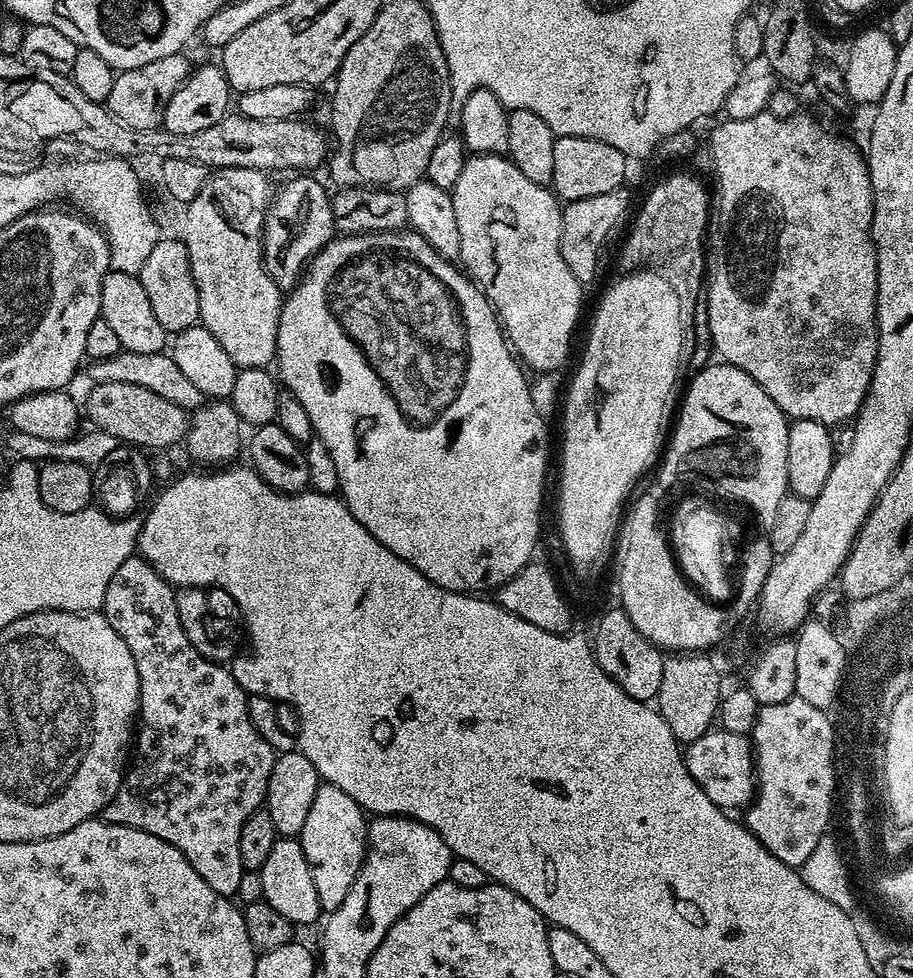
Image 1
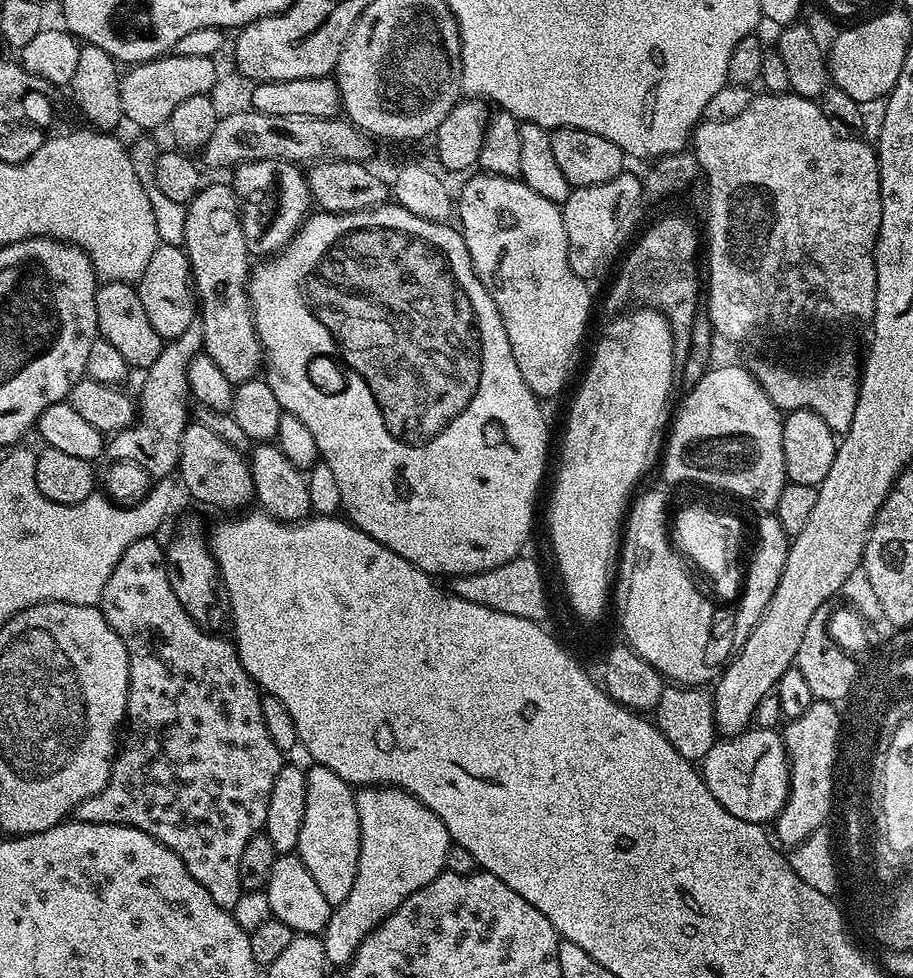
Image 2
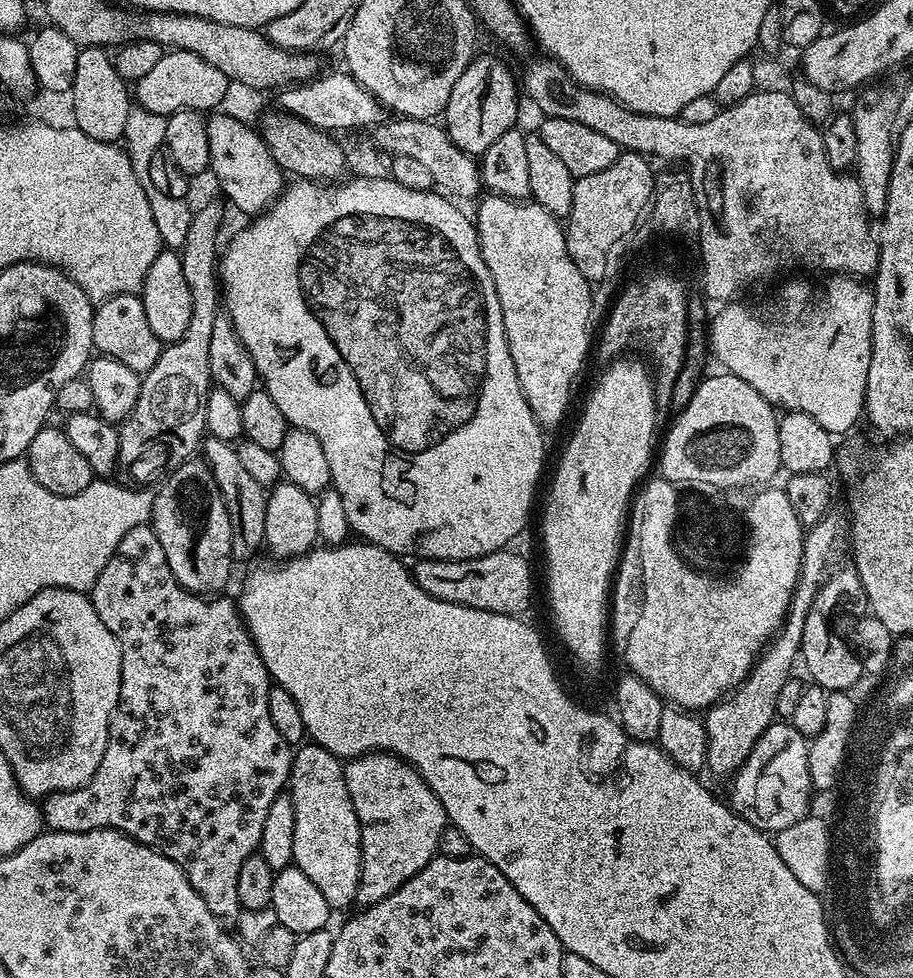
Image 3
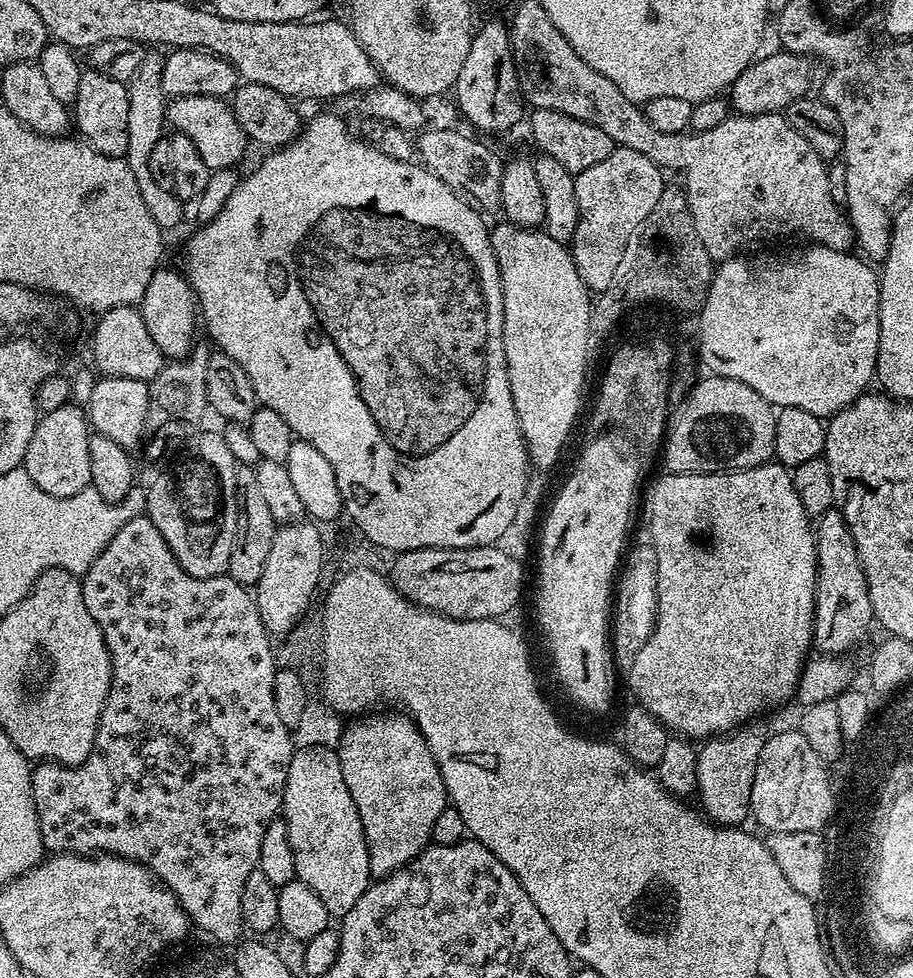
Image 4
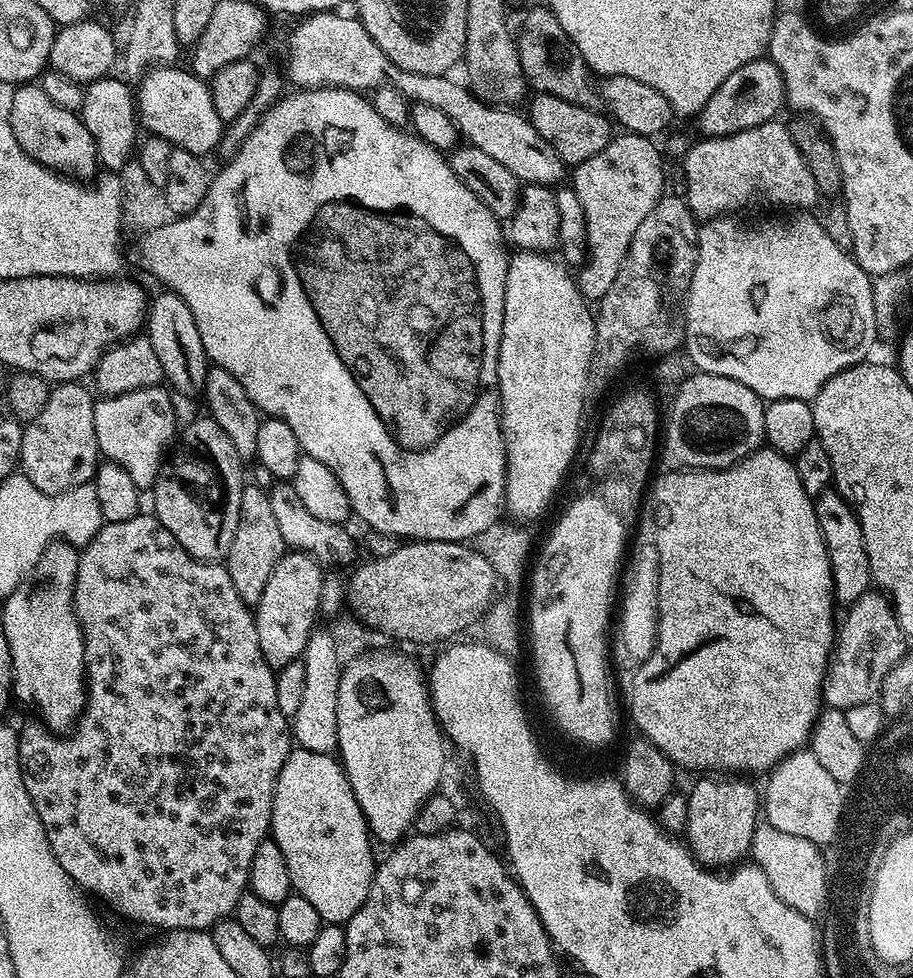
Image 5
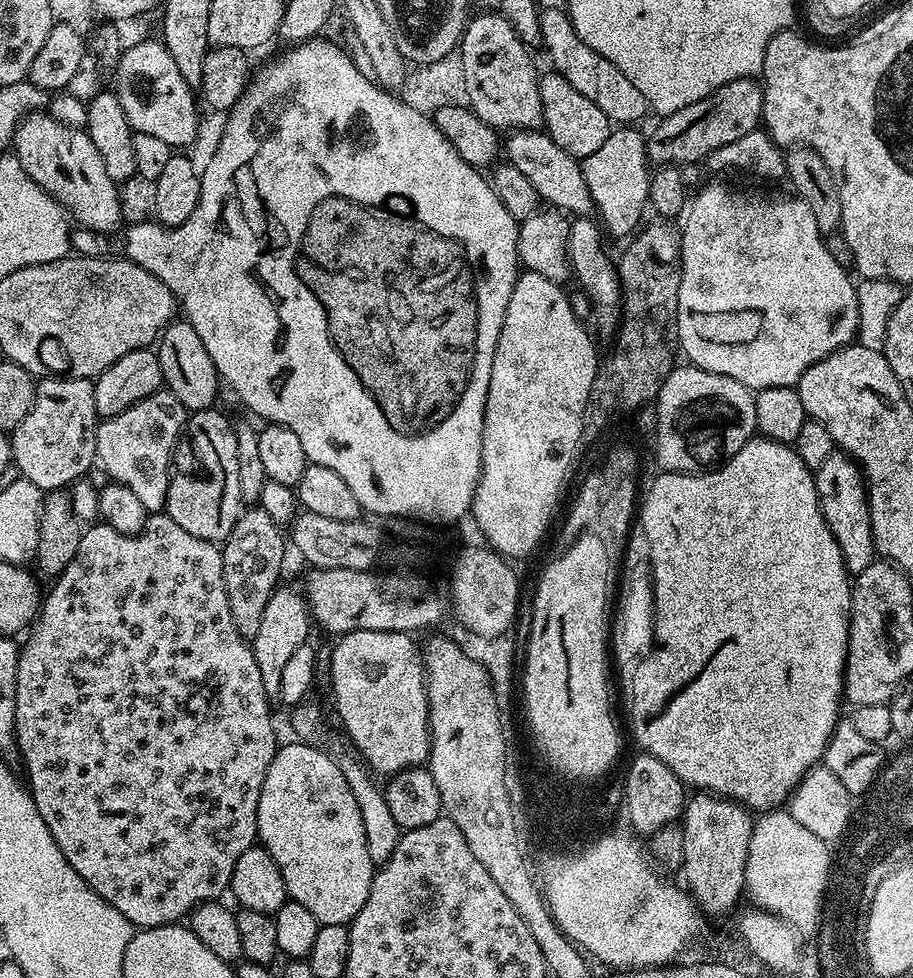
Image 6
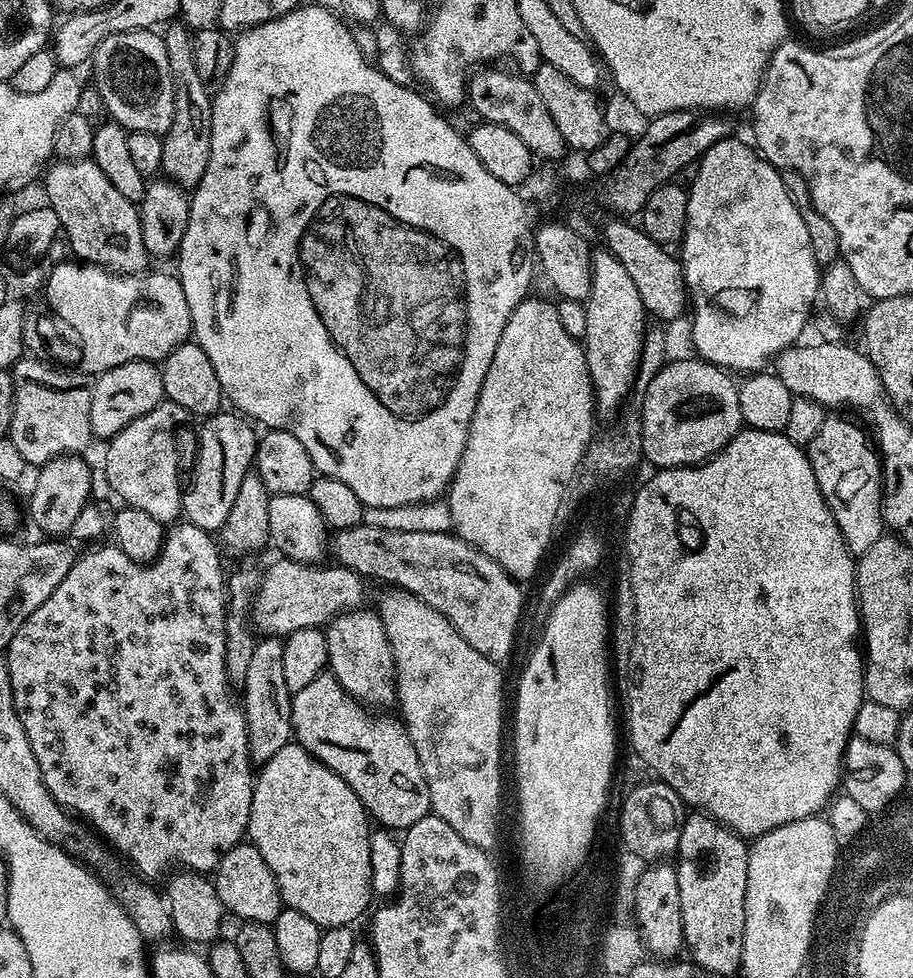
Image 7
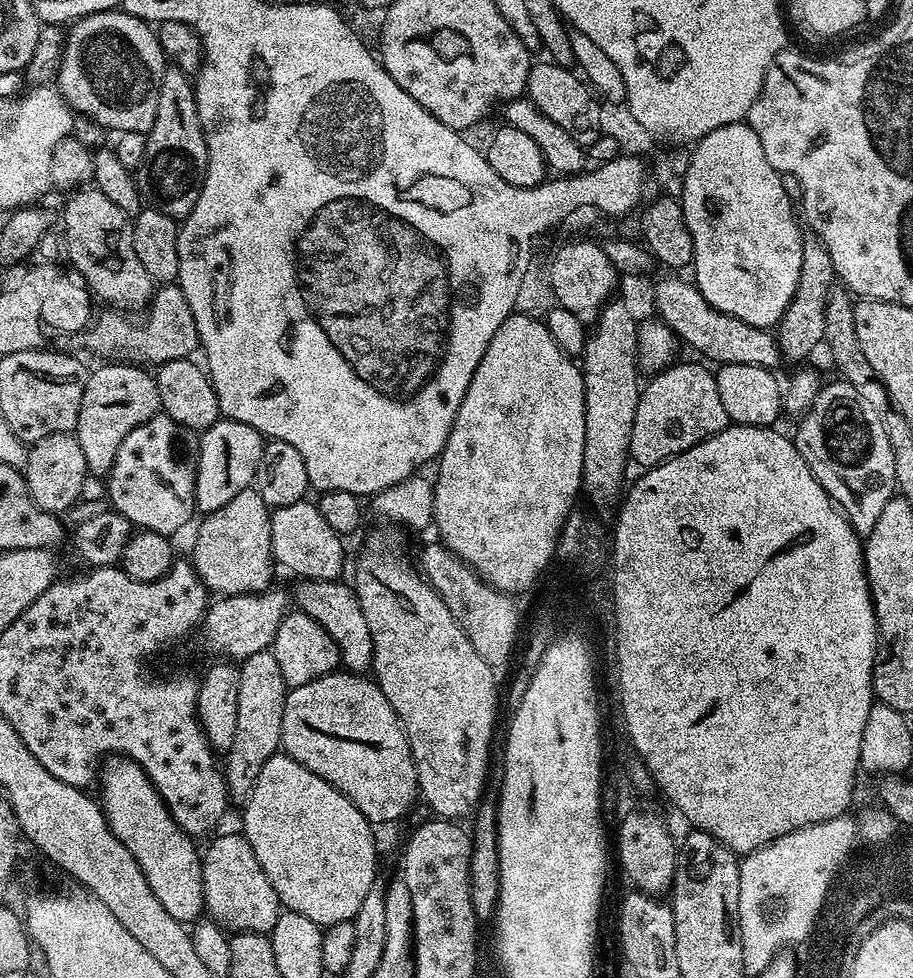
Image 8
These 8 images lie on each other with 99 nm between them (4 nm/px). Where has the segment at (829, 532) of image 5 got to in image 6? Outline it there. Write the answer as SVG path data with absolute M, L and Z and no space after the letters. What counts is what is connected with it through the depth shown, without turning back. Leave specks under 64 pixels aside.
M833 450L830 458L822 462L820 468L815 469L816 493L822 514L826 518L826 526L830 526L830 534L838 542L838 550L842 550L842 558L846 570L855 574L866 570L878 553L872 537L872 523L870 522L870 506L868 505L868 486L860 465L850 456L839 450Z

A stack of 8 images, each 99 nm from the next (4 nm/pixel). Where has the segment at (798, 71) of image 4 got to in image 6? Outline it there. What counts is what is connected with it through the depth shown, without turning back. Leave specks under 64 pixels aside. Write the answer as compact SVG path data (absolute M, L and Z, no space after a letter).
M755 79L726 82L706 98L682 106L674 114L663 117L656 128L656 137L647 141L648 159L653 165L696 164L707 161L714 150L746 138L746 134L761 127L764 115L764 90Z

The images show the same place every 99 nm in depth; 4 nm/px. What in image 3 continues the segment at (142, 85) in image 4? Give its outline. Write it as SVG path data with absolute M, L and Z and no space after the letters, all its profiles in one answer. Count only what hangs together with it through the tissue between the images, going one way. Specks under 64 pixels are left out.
M133 106L130 110L130 118L126 118L122 147L128 153L130 166L134 166L134 174L138 174L138 182L142 182L142 190L146 190L146 198L150 198L150 211L154 213L154 222L158 225L161 245L168 250L180 250L186 242L186 234L189 233L193 209L188 208L187 199L166 198L166 194L162 194L162 190L157 190L150 182L150 162L154 159L154 154L158 154L164 148L165 138L165 117L147 112L139 106Z

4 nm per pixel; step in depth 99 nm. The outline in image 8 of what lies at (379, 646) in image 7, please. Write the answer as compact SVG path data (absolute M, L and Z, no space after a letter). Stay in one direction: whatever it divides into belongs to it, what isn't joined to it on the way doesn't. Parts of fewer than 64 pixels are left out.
M301 579L294 592L294 604L299 611L305 612L314 622L318 622L336 640L340 651L340 663L353 674L364 674L372 666L372 639L370 626L366 626L366 618L362 614L360 600L356 596L355 587L342 584L339 579L332 581Z

